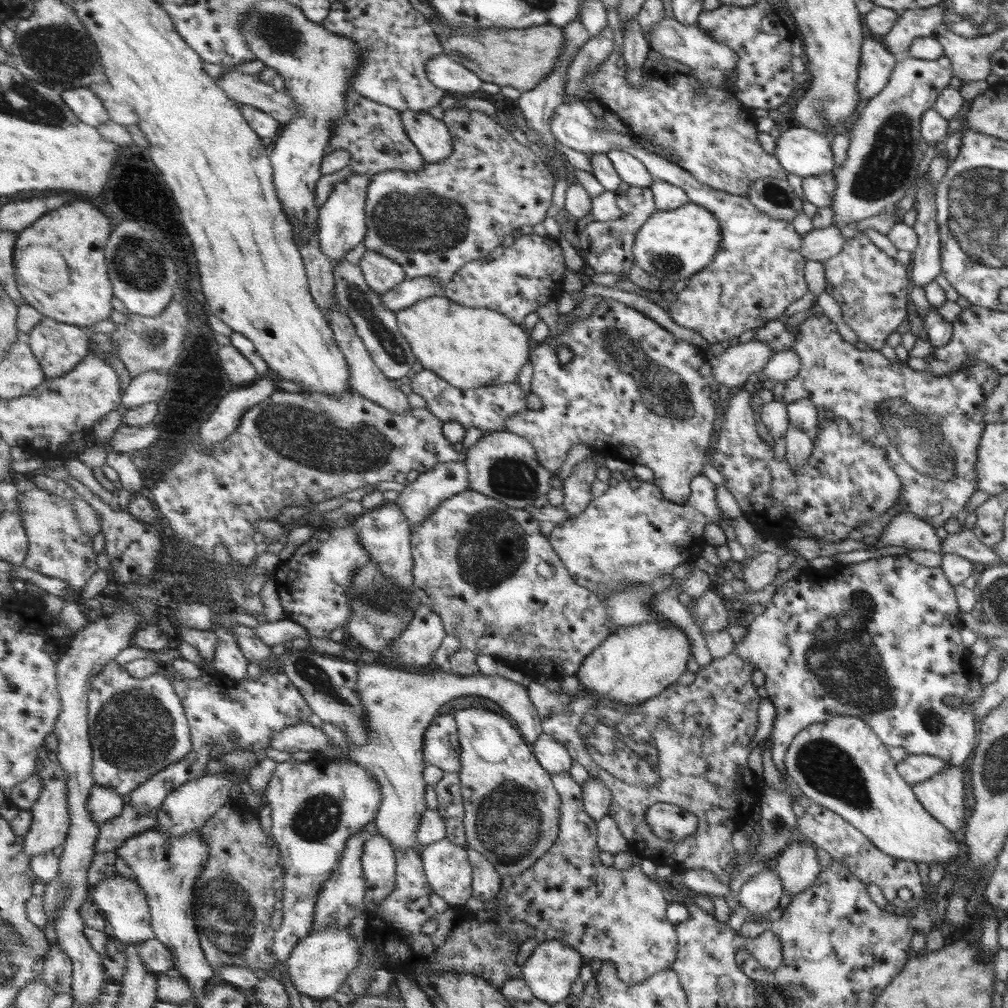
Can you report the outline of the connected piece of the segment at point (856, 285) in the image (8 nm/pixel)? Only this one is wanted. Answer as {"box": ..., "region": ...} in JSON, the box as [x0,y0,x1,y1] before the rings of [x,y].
{"box":[822,234,909,350],"region":[[[854,234],[843,242],[839,254],[822,262],[824,291],[837,302],[843,322],[871,349],[878,350],[905,318],[905,294],[909,288],[908,267],[873,246],[867,236]]]}

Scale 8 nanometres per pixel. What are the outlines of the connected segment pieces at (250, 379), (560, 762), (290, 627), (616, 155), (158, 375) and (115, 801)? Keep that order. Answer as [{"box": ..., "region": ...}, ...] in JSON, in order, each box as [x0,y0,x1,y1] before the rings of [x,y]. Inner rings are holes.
[{"box":[219,344,259,389],"region":[[[232,344],[221,345],[219,354],[222,367],[232,384],[245,389],[259,378],[255,365]]]},{"box":[532,731,573,774],"region":[[[545,731],[532,745],[535,756],[549,774],[565,774],[573,766],[572,754],[554,736]]]},{"box":[255,619,311,647],"region":[[[290,619],[281,620],[279,623],[263,621],[255,628],[255,632],[256,636],[269,647],[283,646],[283,643],[294,638],[308,641],[311,638],[310,632],[305,627],[301,627],[301,624],[297,624]]]},{"box":[606,151,654,187],"region":[[[608,151],[606,154],[613,162],[621,179],[629,186],[651,187],[654,179],[645,164],[634,154],[622,151]]]},{"box":[122,370,169,410],"region":[[[156,370],[144,372],[132,379],[122,394],[122,407],[128,410],[161,400],[165,396],[167,386],[169,386],[168,374]]]},{"box":[87,785,126,826],"region":[[[95,785],[87,801],[88,809],[92,812],[94,821],[103,826],[117,818],[126,808],[125,800],[110,788]]]}]

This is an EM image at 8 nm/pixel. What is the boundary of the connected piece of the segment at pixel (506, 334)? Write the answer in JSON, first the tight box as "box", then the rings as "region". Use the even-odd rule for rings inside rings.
{"box":[397,294,532,389],"region":[[[439,294],[401,309],[397,316],[399,328],[411,343],[412,351],[423,368],[435,371],[443,380],[460,389],[509,385],[518,380],[521,368],[530,361],[532,348],[529,331],[499,311],[463,306],[462,303]]]}

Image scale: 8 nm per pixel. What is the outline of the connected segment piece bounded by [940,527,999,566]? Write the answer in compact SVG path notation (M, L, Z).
M961 527L957 533L946 533L944 539L940 540L940 549L942 555L956 554L970 563L979 562L986 566L999 564L993 549L981 544L972 529Z

